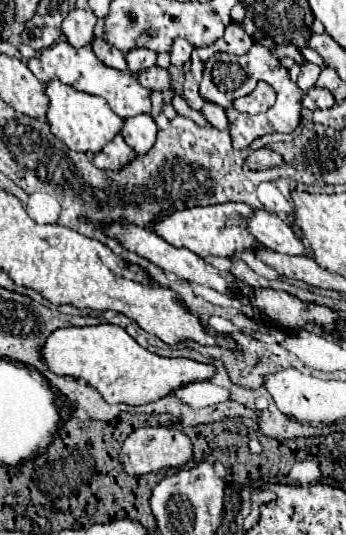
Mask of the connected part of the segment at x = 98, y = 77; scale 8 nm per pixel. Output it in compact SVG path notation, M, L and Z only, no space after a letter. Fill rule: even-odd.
M57 42L51 48L45 48L39 58L37 56L31 58L29 70L43 84L59 78L59 82L63 82L79 92L105 98L109 108L123 120L131 118L131 116L139 116L139 114L149 114L149 110L151 110L151 100L149 100L151 92L145 90L131 72L119 72L119 70L109 68L103 62L99 62L89 44L83 48L73 48L69 42Z

